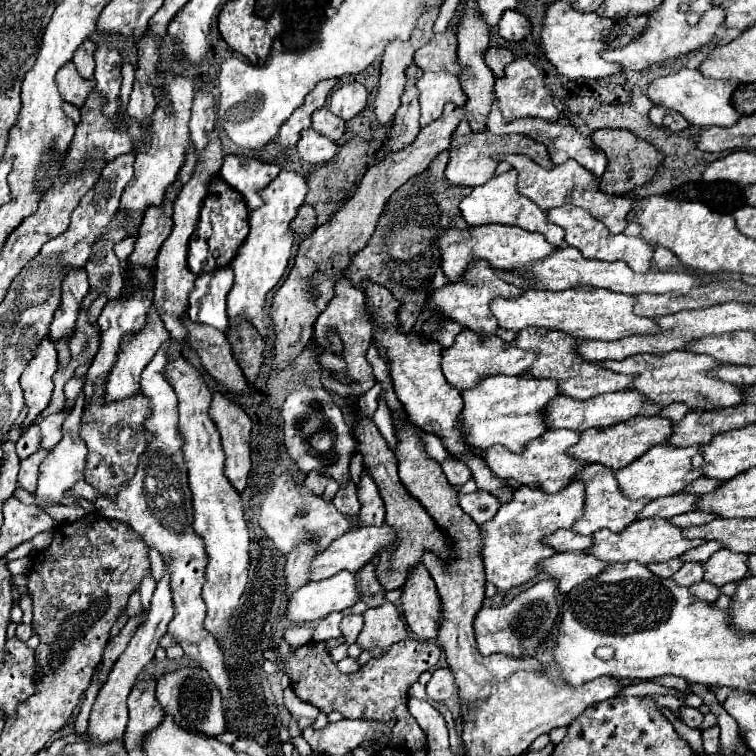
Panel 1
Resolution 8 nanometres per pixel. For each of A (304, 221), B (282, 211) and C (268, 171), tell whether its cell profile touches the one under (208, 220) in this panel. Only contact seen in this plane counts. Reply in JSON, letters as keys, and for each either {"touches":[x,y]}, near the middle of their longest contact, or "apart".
{"A":"apart","B":{"touches":[243,241]},"C":{"touches":[236,191]}}

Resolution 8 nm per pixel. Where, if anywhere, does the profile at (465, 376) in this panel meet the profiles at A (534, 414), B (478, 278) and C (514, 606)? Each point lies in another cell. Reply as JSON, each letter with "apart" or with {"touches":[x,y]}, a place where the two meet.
{"A":{"touches":[492,375]},"B":{"touches":[480,333]},"C":"apart"}

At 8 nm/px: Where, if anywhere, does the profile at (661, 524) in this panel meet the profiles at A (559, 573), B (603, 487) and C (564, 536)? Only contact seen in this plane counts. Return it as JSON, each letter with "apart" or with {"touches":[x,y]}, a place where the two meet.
{"A":{"touches":[597,557]},"B":{"touches":[613,531]},"C":{"touches":[592,544]}}

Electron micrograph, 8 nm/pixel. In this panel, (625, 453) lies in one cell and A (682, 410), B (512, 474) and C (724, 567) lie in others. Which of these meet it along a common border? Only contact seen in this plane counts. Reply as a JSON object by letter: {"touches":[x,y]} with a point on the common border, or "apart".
{"A":{"touches":[667,417]},"B":{"touches":[574,446]},"C":"apart"}

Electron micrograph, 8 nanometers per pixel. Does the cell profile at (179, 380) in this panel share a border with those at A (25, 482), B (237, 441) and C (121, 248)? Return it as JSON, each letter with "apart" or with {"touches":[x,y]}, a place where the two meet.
{"A":"apart","B":{"touches":[221,447]},"C":"apart"}

